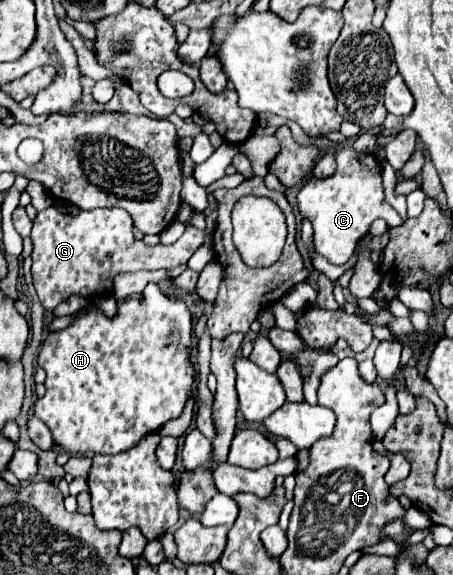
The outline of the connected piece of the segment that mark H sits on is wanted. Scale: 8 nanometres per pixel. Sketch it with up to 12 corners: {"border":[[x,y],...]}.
{"border":[[159,291],[49,333],[33,411],[121,453],[193,393],[191,313]]}

